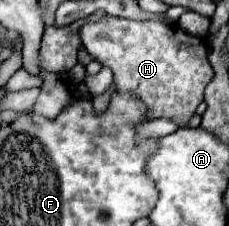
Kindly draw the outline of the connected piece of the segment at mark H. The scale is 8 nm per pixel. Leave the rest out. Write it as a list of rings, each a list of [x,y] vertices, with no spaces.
[[[103,16],[99,20],[87,20],[79,30],[79,38],[95,60],[113,70],[117,90],[131,90],[147,104],[149,118],[171,118],[179,126],[185,126],[195,114],[195,108],[203,102],[203,90],[213,78],[213,68],[207,60],[207,42],[203,38],[183,32],[177,26],[169,26],[157,20],[141,22],[117,16]]]

